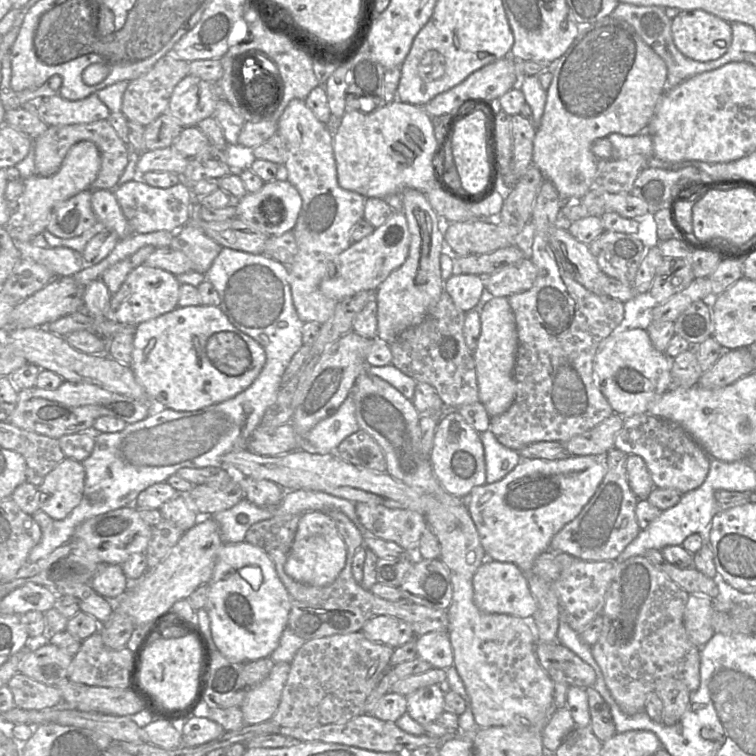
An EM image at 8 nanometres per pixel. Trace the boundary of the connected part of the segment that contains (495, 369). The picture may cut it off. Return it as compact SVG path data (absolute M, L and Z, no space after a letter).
M493 296L480 308L481 333L473 352L479 402L483 404L490 418L501 415L509 409L516 396L514 367L518 350L515 316L508 297Z

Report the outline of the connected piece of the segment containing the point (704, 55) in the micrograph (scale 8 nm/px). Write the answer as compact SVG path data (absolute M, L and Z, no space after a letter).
M701 9L680 11L672 19L671 34L683 55L700 62L720 58L732 43L730 23Z

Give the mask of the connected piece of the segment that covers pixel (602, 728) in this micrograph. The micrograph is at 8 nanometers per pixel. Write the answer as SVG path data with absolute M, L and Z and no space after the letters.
M593 687L585 688L585 690L591 716L590 728L601 742L605 742L616 734L610 707Z

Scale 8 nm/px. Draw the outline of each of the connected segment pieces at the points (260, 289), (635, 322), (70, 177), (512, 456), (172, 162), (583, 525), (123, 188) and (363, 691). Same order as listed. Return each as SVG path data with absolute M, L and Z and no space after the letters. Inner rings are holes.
M222 247L220 253L218 256L215 258L213 261L211 267L209 270L205 273L198 273L195 271L189 271L183 274L176 275L177 280L179 281L180 284L191 284L195 287L200 285L204 280L209 281L217 290L219 297L220 297L220 309L226 314L230 322L238 328L241 332L249 335L252 337L255 341L257 341L265 350L266 353L266 362L261 370L260 374L258 377L254 380L254 382L246 388L244 391L241 393L237 394L236 396L218 403L214 404L199 410L195 411L188 411L188 412L183 412L183 411L175 411L175 410L170 410L166 408L160 408L155 405L151 405L151 413L143 420L138 421L136 423L132 424L127 424L127 426L120 432L115 432L115 433L95 433L95 446L93 449L93 452L91 455L82 462L84 468L85 468L85 473L86 473L86 478L85 478L85 484L84 484L84 493L83 493L83 498L81 503L75 507L72 512L63 520L54 520L49 526L46 528L41 528L42 530L42 537L40 542L30 551L28 555L28 562L34 563L37 562L40 559L45 558L48 556L50 553L52 553L56 548L66 544L69 542L74 533L76 528L85 522L86 520L108 513L110 511L126 507L126 506L132 506L137 498L137 496L145 489L148 487L160 483L160 482L165 482L167 479L176 474L176 472L181 469L181 468L204 468L204 467L219 467L221 465L222 457L232 451L235 450L241 450L241 449L246 449L247 447L247 442L250 438L250 435L252 432L259 426L259 424L262 421L262 418L267 411L267 409L273 405L278 397L279 391L282 388L282 376L288 367L292 357L295 355L295 353L300 349L300 347L303 345L302 341L302 326L304 325L305 322L303 322L295 309L294 303L293 303L293 298L292 298L292 292L291 292L291 287L288 282L288 267L273 259L270 258L269 256L265 254L252 254L244 251L239 251L239 250L234 250L231 248L226 248ZM94 492L103 492L105 499L102 503L92 505L89 503L89 496L94 493Z
M650 291L637 293L633 298L624 302L624 318L614 332L628 329L648 328L653 321L652 311L660 303L651 295Z
M80 141L70 148L60 169L55 174L48 177L33 175L22 180L25 218L20 227L8 228L11 238L30 242L34 236L45 231L50 215L59 203L83 190L91 190L91 185L97 177L100 165L101 155L97 146L91 141Z
M490 429L481 432L480 438L485 451L487 484L501 480L522 461L519 453L502 445Z
M173 147L146 150L140 153L136 169L138 175L151 171L169 171L182 176L188 159Z
M616 447L606 453L606 474L579 515L551 540L550 550L586 561L614 561L641 531L635 515L638 498L627 479L628 455Z
M141 177L128 181L113 190L119 206L128 221L133 234L166 230L178 231L191 219L192 193L185 181L169 188L153 187L141 180Z
M362 631L336 634L306 642L290 663L291 670L282 691L282 698L272 721L285 727L322 726L365 714L364 705L381 672L389 666L394 648L373 642Z

